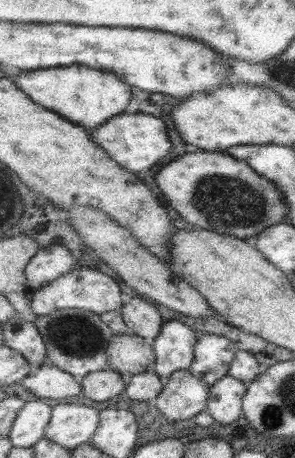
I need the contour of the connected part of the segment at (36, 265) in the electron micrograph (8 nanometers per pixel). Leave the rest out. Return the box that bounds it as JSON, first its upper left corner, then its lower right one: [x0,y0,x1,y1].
[26,245,78,290]

